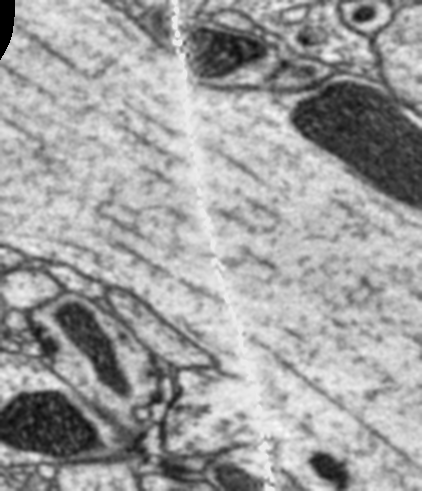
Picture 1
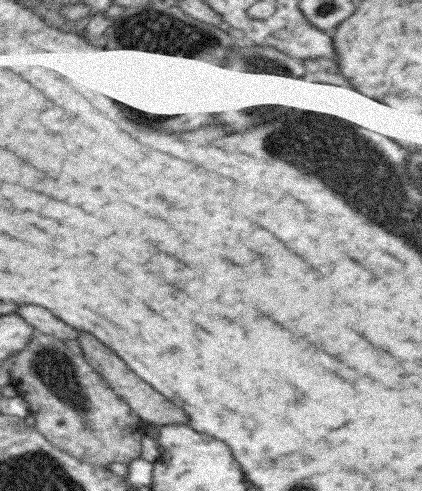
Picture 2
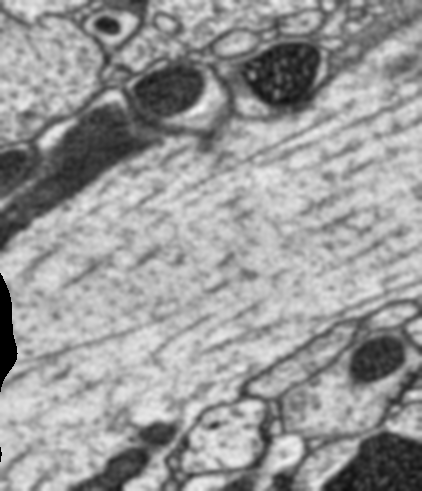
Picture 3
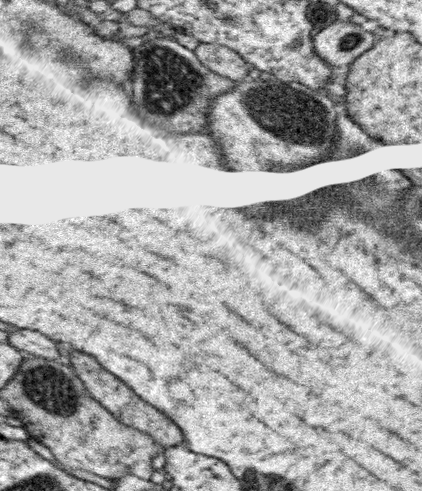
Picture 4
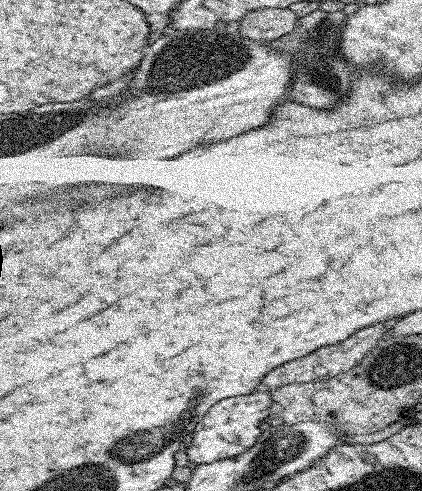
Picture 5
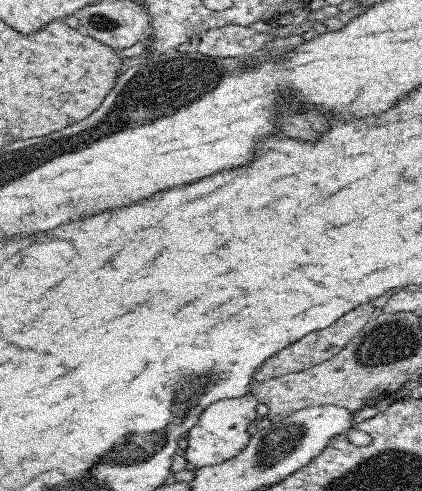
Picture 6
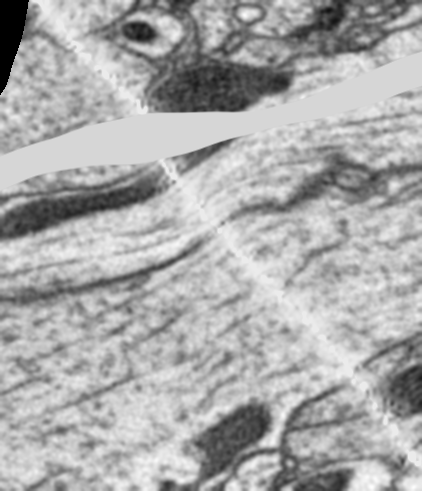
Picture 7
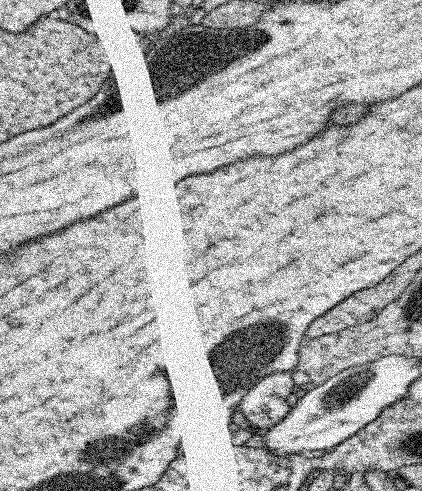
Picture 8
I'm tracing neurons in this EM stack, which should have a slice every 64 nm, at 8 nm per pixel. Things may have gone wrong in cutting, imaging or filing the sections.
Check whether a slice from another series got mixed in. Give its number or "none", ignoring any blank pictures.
none

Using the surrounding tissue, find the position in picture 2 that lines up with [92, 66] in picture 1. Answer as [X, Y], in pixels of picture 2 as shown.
[58, 121]

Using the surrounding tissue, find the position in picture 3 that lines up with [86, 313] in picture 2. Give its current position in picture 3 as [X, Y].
[342, 306]

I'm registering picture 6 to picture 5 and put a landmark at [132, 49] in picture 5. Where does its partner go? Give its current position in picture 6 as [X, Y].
[96, 83]

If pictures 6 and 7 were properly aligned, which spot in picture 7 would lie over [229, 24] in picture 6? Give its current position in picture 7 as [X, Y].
[262, 35]

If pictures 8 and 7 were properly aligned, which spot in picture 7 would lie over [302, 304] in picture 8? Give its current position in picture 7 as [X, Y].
[295, 382]

